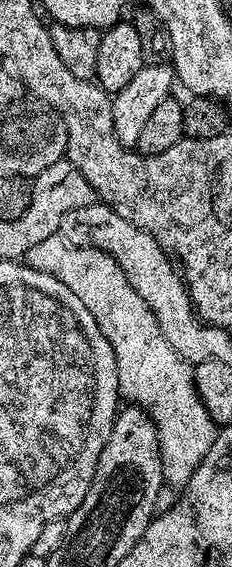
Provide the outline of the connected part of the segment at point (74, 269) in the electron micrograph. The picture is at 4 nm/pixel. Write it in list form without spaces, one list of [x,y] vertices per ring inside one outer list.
[[[55,235],[36,243],[32,251],[28,251],[24,258],[25,264],[32,266],[36,271],[44,271],[44,275],[52,275],[72,291],[92,311],[92,319],[96,319],[96,327],[112,343],[112,351],[116,355],[116,371],[118,372],[118,391],[123,398],[126,397],[131,406],[144,410],[158,427],[158,442],[162,448],[162,480],[167,486],[185,486],[191,475],[196,471],[198,464],[204,459],[208,447],[212,447],[216,432],[216,422],[206,410],[206,404],[194,386],[194,370],[192,365],[185,361],[175,349],[170,346],[168,339],[160,331],[160,323],[156,315],[136,295],[132,283],[120,271],[116,259],[109,257],[104,251],[71,245],[65,237]]]

